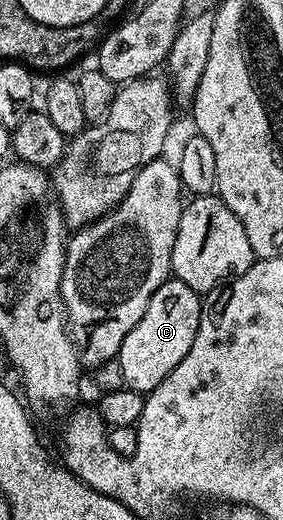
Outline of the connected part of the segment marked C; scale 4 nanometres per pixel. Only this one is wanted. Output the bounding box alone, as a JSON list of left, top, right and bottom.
[117,278,202,394]

